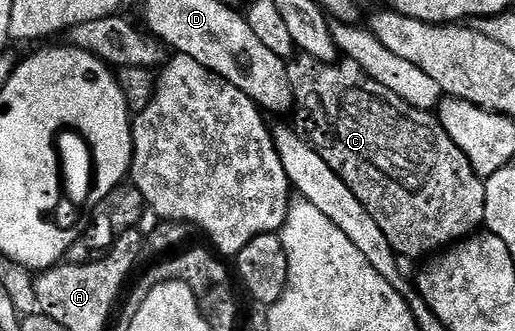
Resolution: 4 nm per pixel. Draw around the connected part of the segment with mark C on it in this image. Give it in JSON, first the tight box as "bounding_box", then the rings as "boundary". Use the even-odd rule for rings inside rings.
{"bounding_box":[287,53,485,260],"boundary":[[[297,53],[287,63],[287,68],[289,86],[292,89],[295,105],[294,117],[296,116],[297,122],[295,125],[301,129],[302,137],[313,146],[318,152],[318,156],[322,156],[322,160],[326,160],[326,164],[330,164],[330,168],[334,168],[334,172],[338,172],[338,176],[342,176],[346,188],[350,188],[350,192],[354,192],[354,196],[358,196],[358,200],[362,200],[362,208],[366,208],[366,212],[370,212],[370,216],[374,216],[374,224],[378,224],[378,228],[382,228],[383,235],[386,236],[386,240],[390,240],[390,244],[399,257],[413,260],[427,259],[429,256],[477,233],[484,226],[485,179],[476,175],[466,152],[462,152],[462,148],[458,148],[458,144],[454,144],[454,140],[450,140],[450,136],[446,136],[446,128],[442,128],[439,117],[435,113],[419,110],[406,104],[406,100],[402,100],[402,96],[394,96],[394,92],[390,92],[390,88],[382,88],[382,84],[378,84],[378,80],[371,78],[362,67],[347,60],[323,62],[312,58],[309,54]]]}

